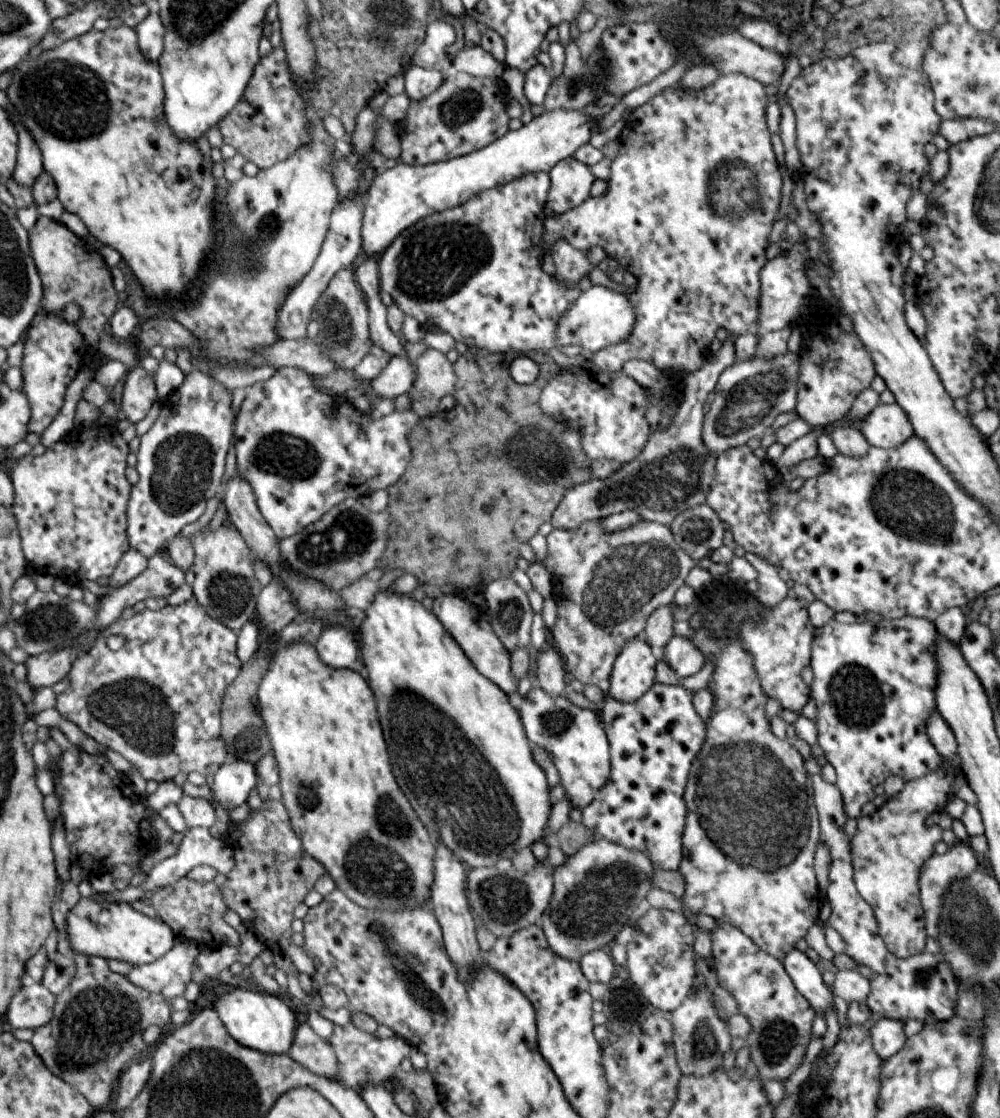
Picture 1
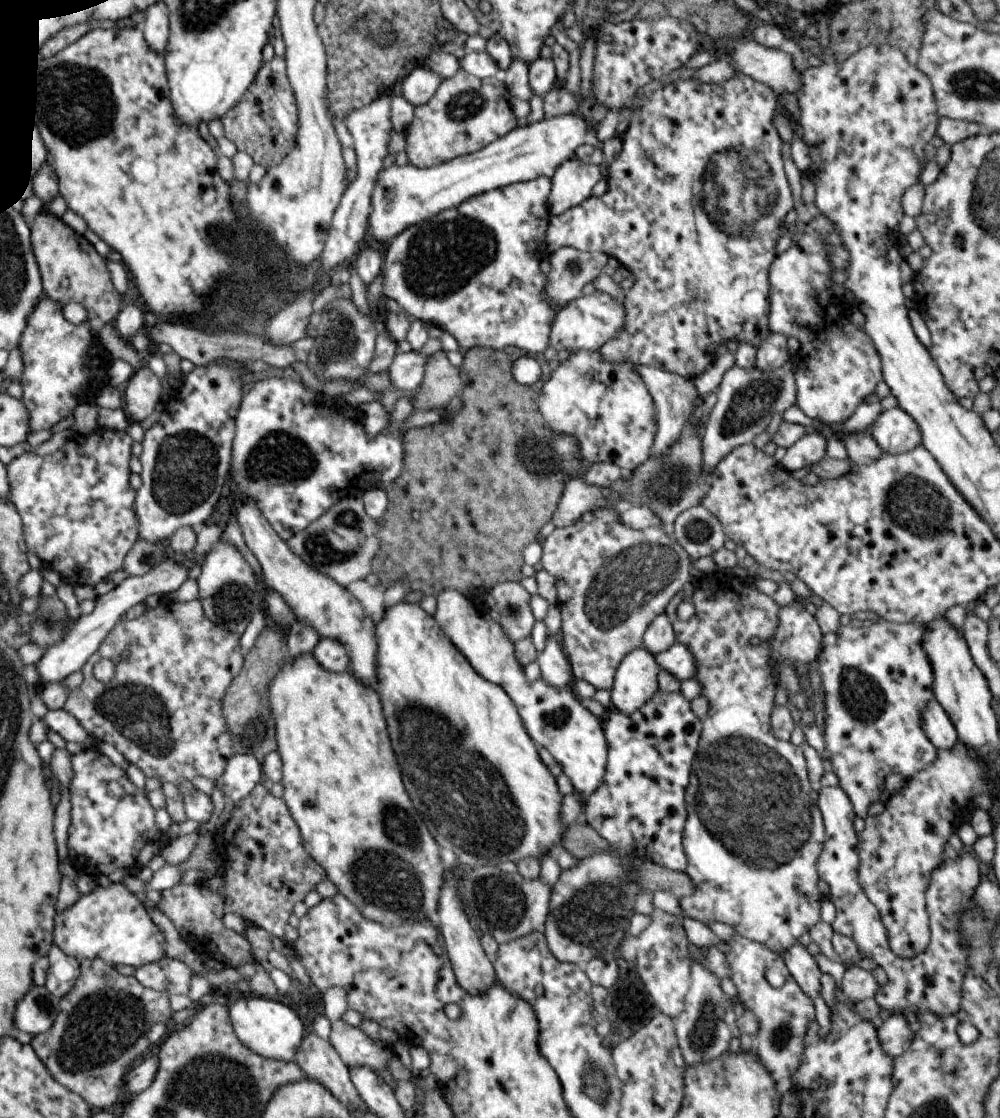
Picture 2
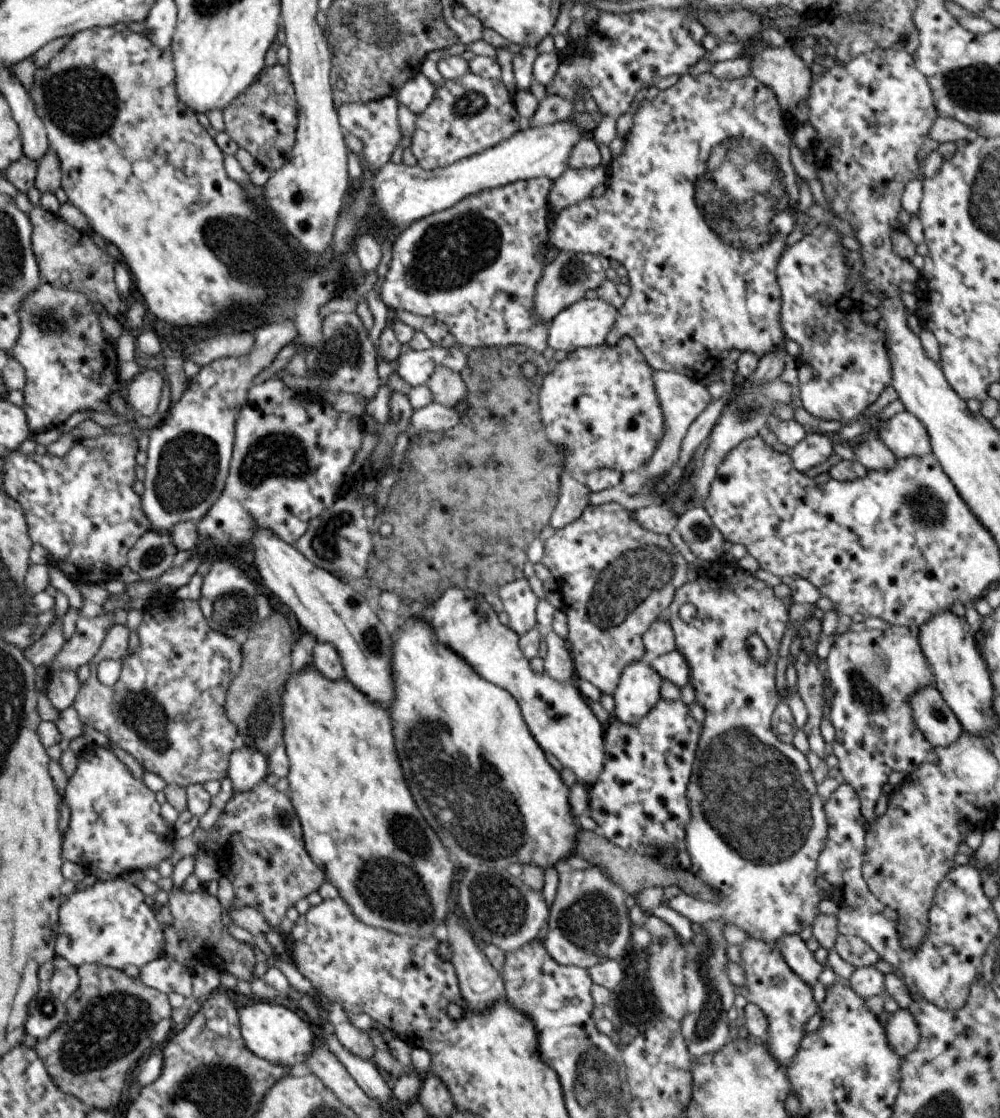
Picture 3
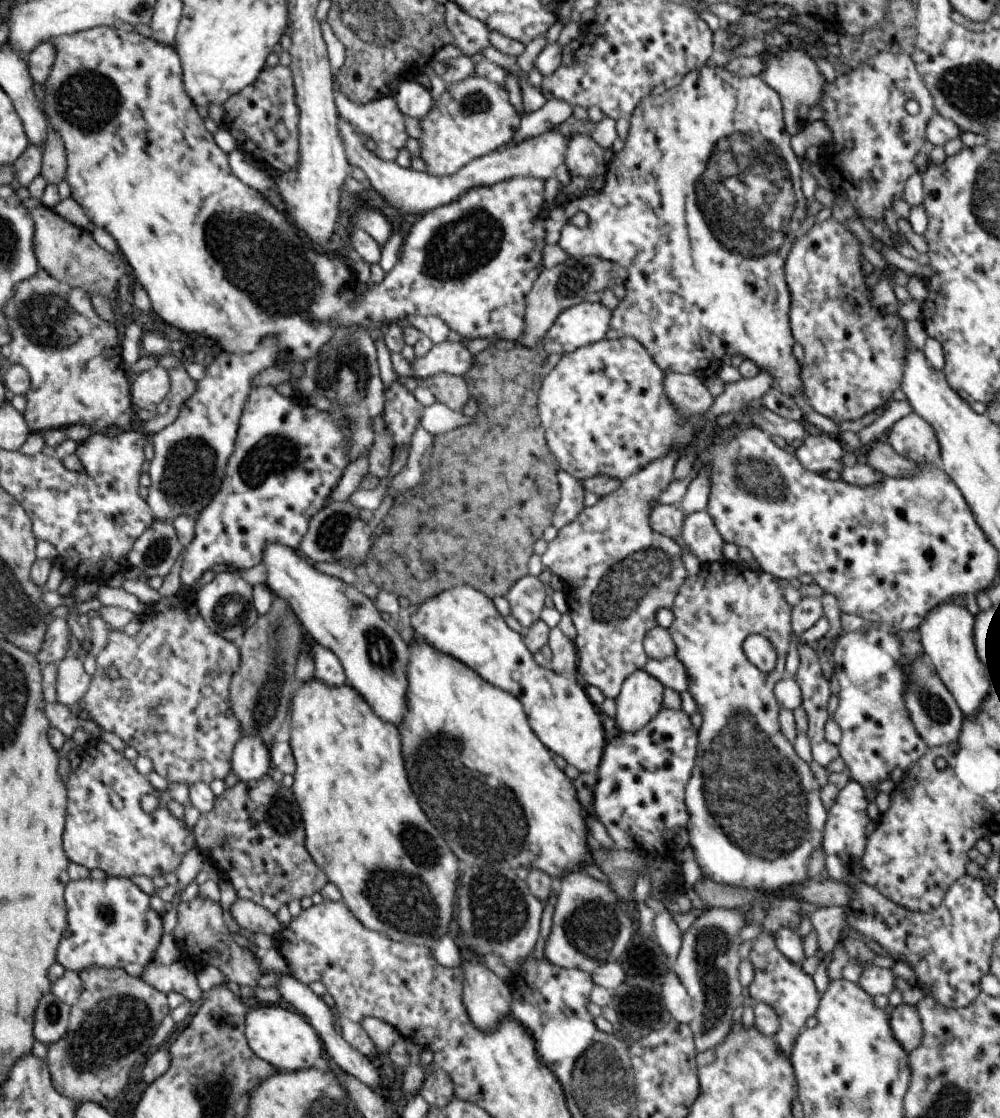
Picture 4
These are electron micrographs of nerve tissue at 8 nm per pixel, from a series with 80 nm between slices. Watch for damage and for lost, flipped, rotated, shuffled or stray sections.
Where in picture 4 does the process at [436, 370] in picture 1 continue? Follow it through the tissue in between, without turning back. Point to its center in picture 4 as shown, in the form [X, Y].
[451, 391]

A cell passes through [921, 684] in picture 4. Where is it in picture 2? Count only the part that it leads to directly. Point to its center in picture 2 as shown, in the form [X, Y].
[937, 725]

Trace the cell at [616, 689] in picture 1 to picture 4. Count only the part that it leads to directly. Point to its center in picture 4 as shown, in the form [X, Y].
[641, 700]

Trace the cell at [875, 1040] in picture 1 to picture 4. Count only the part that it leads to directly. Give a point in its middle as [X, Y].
[905, 1022]

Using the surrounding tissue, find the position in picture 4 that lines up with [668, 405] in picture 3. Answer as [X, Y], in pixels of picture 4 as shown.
[668, 405]

